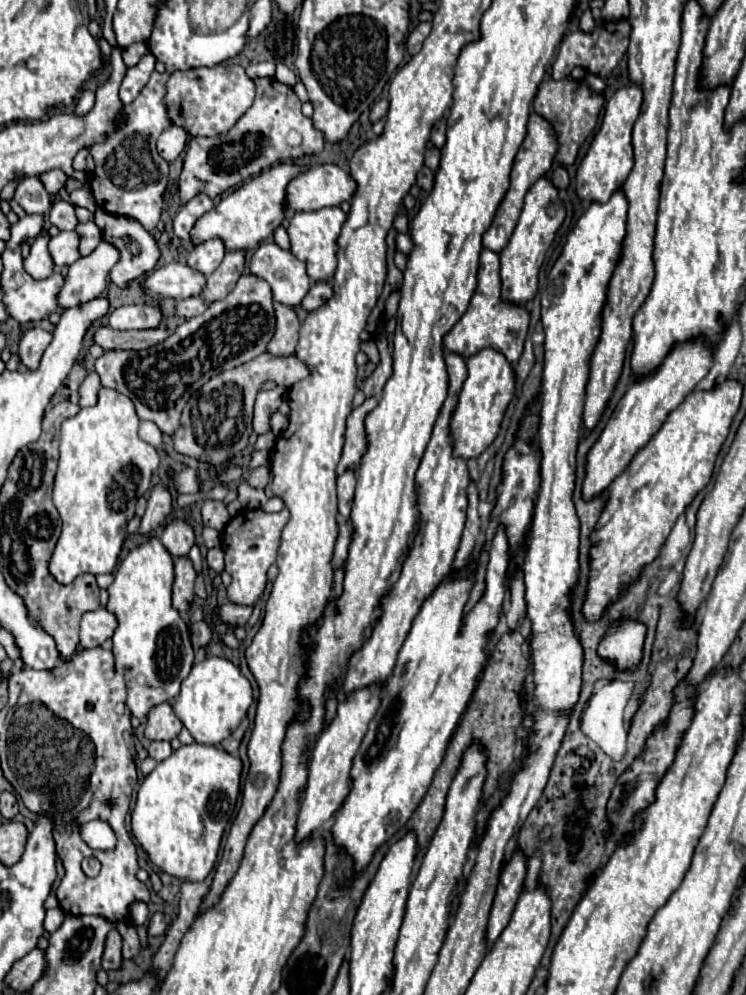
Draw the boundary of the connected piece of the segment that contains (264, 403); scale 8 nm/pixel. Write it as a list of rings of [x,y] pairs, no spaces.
[[[276,387],[272,391],[260,391],[258,393],[258,397],[254,401],[254,419],[252,419],[254,433],[262,435],[262,433],[268,433],[270,431],[268,419],[270,419],[272,413],[278,411],[278,405],[282,403],[284,393],[286,393],[286,389],[282,389],[282,387]]]

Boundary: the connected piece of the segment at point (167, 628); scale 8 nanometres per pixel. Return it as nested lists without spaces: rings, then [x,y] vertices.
[[[152,537],[120,561],[114,583],[108,587],[110,599],[106,609],[118,621],[112,637],[114,665],[126,681],[126,707],[136,719],[144,719],[154,705],[174,699],[180,691],[182,679],[194,665],[194,649],[190,643],[188,625],[182,621],[170,601],[172,583],[172,555],[156,537]]]

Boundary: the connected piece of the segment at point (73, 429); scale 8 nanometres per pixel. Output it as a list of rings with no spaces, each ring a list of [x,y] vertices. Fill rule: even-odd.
[[[100,387],[96,405],[82,407],[78,415],[60,425],[60,461],[54,479],[54,505],[60,513],[62,535],[50,559],[50,573],[64,585],[72,583],[74,577],[82,573],[112,573],[118,563],[126,537],[126,523],[134,517],[136,493],[146,493],[150,489],[152,473],[160,463],[156,449],[138,437],[138,425],[140,419],[134,403],[126,395],[106,387]]]

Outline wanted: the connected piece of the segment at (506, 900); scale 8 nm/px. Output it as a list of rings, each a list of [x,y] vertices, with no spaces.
[[[514,851],[510,863],[506,863],[506,867],[500,875],[498,891],[494,897],[492,911],[490,911],[490,919],[488,919],[488,943],[490,945],[496,941],[496,937],[502,933],[502,929],[508,925],[514,905],[518,901],[518,895],[522,891],[524,877],[526,877],[526,859],[522,857],[522,853]]]

